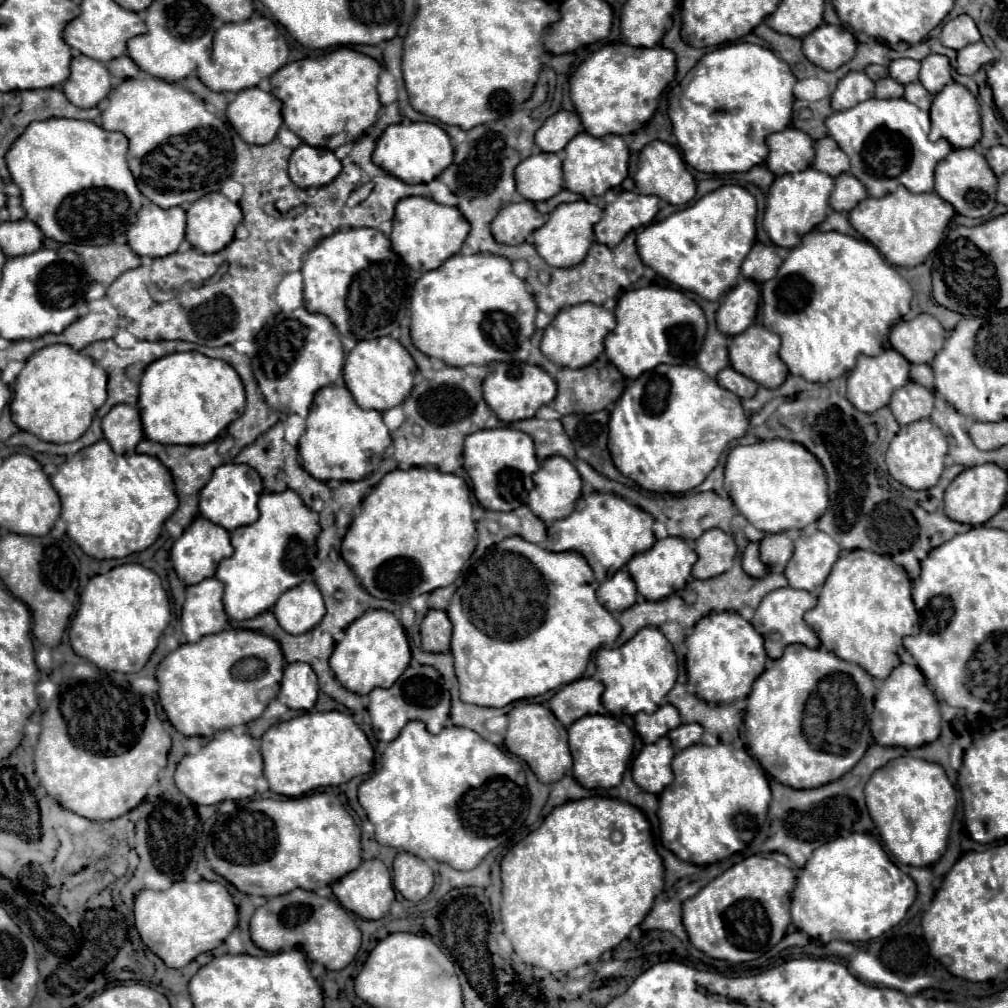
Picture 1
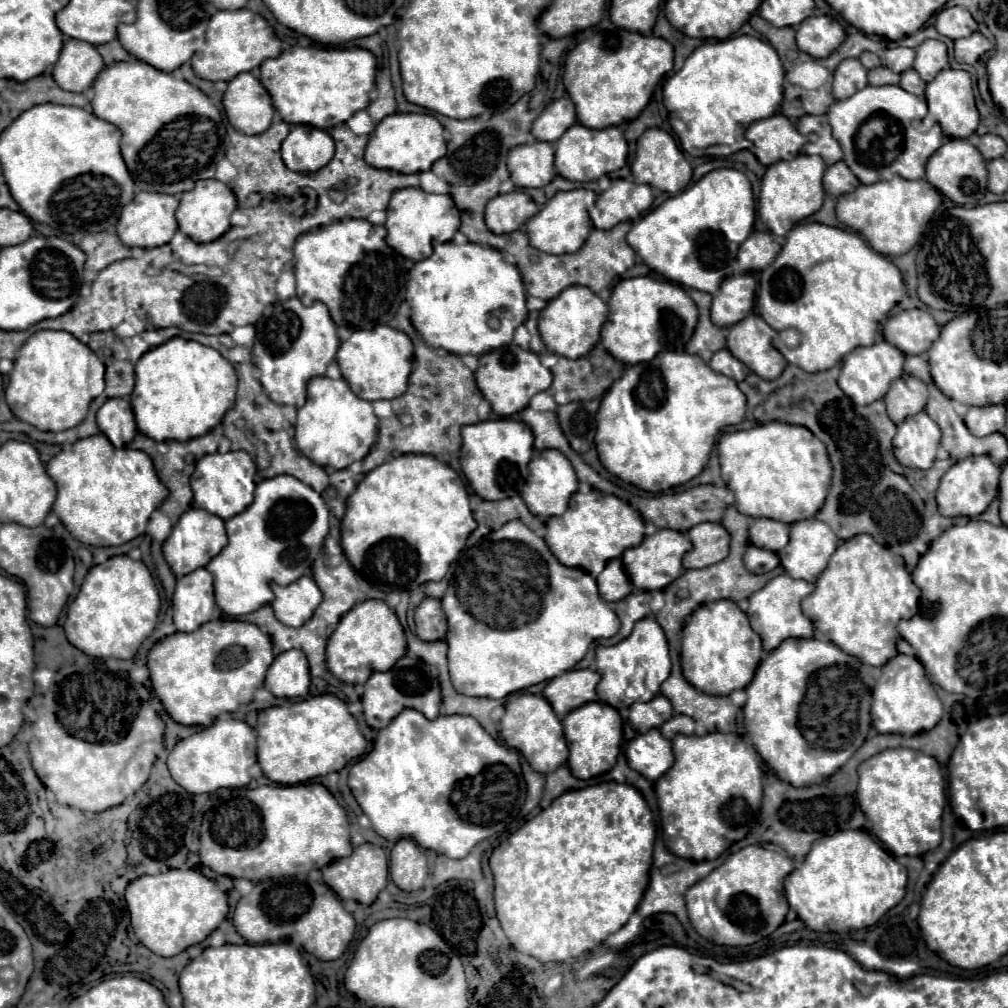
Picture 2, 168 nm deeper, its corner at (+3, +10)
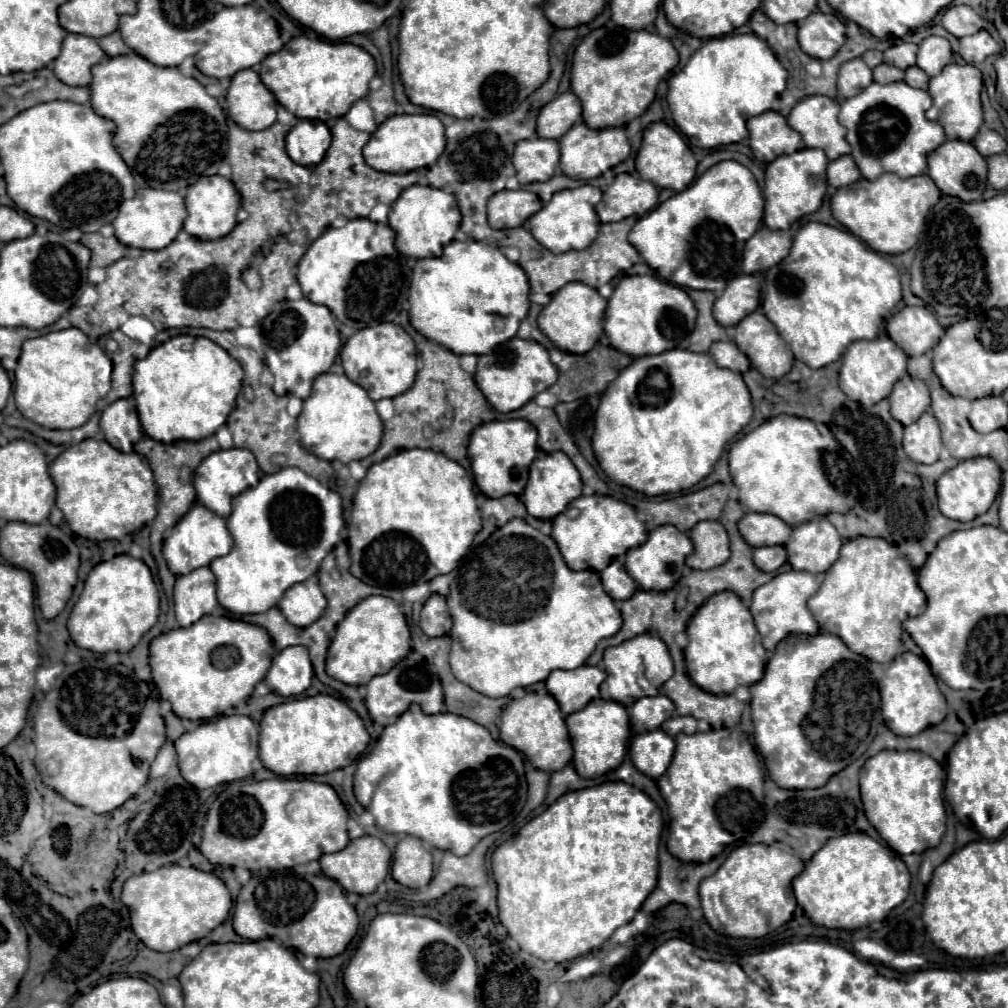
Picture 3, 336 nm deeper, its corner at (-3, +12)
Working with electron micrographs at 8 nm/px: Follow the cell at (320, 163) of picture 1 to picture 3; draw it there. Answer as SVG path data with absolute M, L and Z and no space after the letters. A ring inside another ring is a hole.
M302 119L286 135L286 151L298 165L318 165L330 143L330 129L322 121Z

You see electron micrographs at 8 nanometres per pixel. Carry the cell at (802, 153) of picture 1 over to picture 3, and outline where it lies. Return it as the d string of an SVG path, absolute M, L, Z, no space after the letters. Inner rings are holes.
M776 111L750 117L746 125L750 131L748 143L754 151L754 157L760 161L770 163L776 157L796 153L802 147L802 135L790 129L790 125L786 125L786 117Z

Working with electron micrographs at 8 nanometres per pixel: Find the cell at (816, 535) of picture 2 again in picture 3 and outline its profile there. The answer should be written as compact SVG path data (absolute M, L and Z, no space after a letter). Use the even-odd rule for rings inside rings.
M826 517L806 521L792 531L792 539L786 545L788 563L796 571L824 573L840 557L842 537Z

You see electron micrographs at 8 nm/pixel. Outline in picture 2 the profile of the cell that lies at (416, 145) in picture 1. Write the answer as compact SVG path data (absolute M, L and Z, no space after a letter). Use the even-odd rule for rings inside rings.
M394 113L384 117L370 133L364 161L376 169L392 169L398 173L430 171L432 163L446 155L444 127L426 113Z

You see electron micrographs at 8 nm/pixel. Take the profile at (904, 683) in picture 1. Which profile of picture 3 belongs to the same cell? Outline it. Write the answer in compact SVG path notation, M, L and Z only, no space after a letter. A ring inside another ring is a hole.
M902 653L890 663L884 679L880 681L880 697L884 723L896 735L918 735L926 727L938 725L948 711L946 699L938 689L930 665L924 657L918 657L914 653Z

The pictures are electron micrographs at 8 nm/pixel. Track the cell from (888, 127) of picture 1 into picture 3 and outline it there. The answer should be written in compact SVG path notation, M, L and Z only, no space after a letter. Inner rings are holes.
M904 81L898 83L888 83L888 85L880 85L880 83L872 83L870 87L866 87L862 93L858 93L856 97L844 99L840 105L840 123L846 127L848 135L846 141L852 145L852 157L862 173L864 179L874 181L878 179L884 171L886 173L896 173L902 179L906 177L914 177L914 175L924 175L926 173L926 157L938 149L938 145L942 145L944 141L944 129L938 127L936 123L928 121L924 117L924 113L930 109L932 99L926 91L922 89L914 89L910 85L906 85Z

